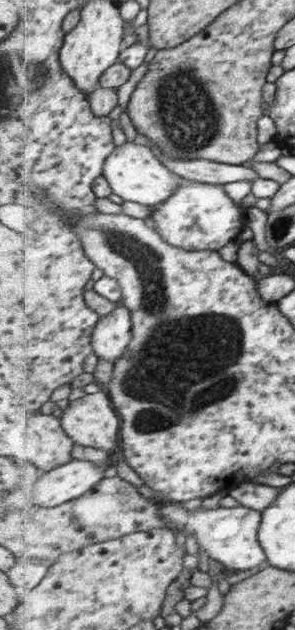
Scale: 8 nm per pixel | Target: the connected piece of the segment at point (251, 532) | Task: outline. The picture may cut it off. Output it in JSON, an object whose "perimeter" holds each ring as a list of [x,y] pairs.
{"perimeter":[[[161,503],[163,518],[169,522],[168,528],[182,531],[185,536],[195,536],[199,548],[206,552],[207,556],[222,564],[223,567],[235,572],[250,570],[266,562],[267,554],[259,541],[259,528],[263,521],[263,513],[252,510],[244,505],[237,507],[217,507],[208,509],[200,507],[195,511],[186,510],[176,503]]]}

